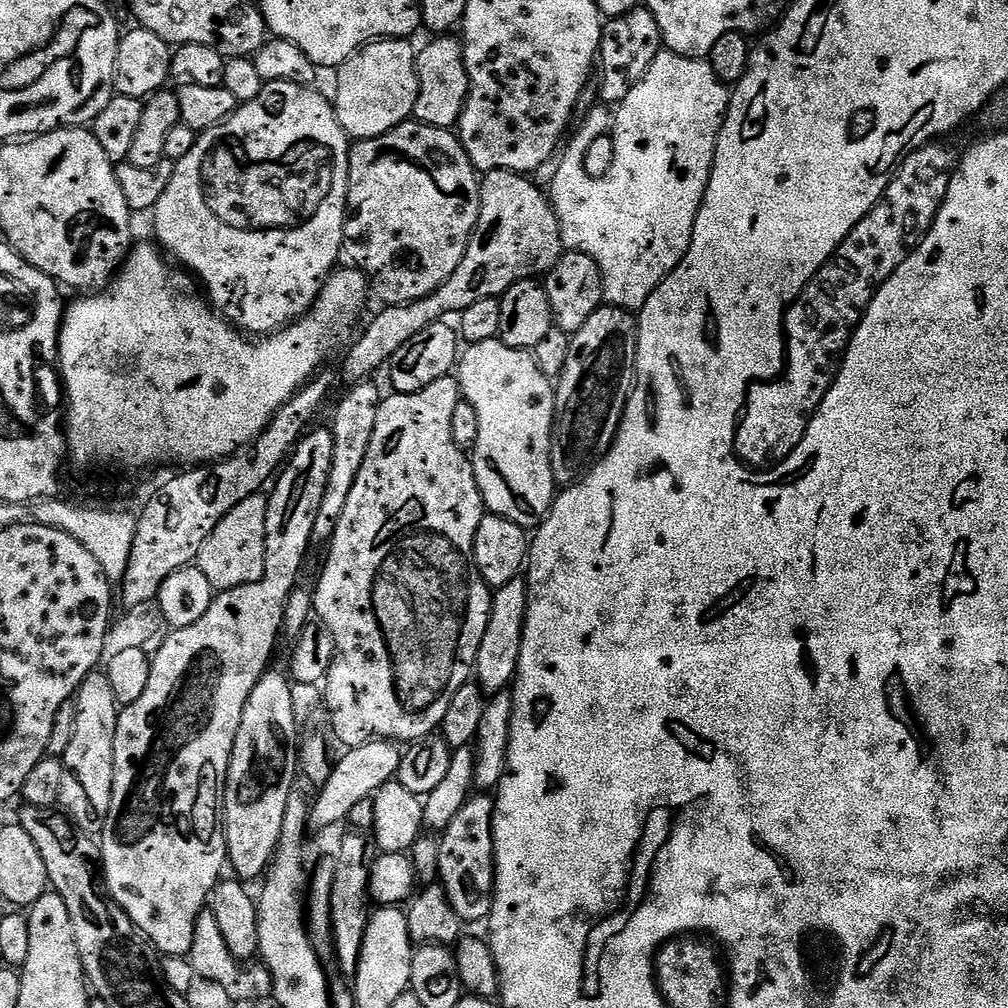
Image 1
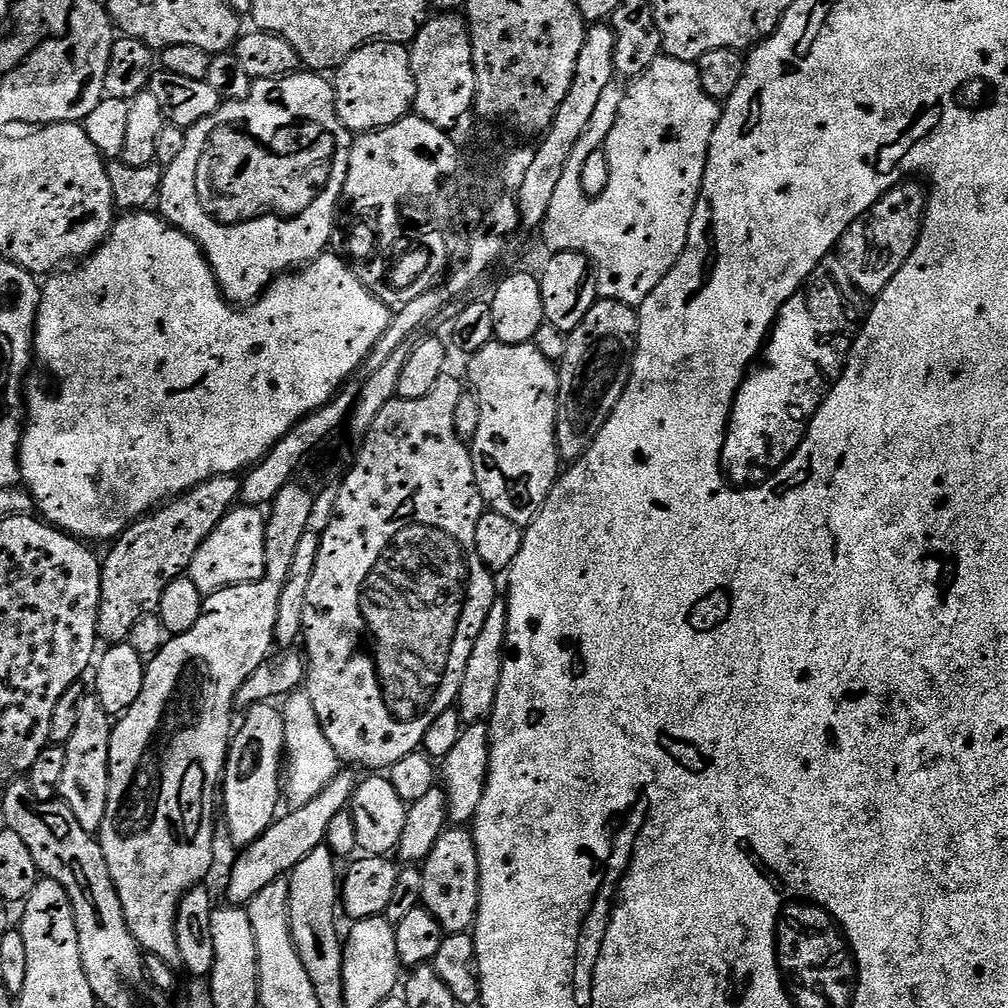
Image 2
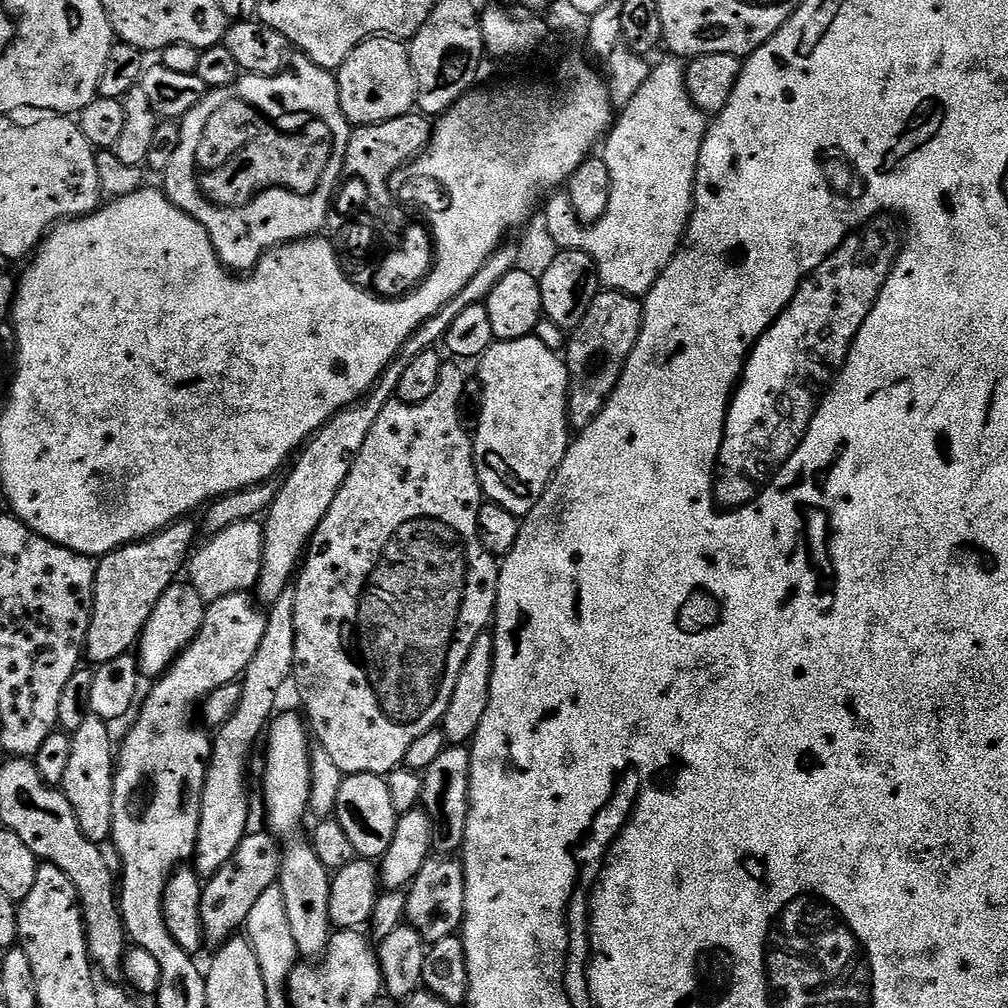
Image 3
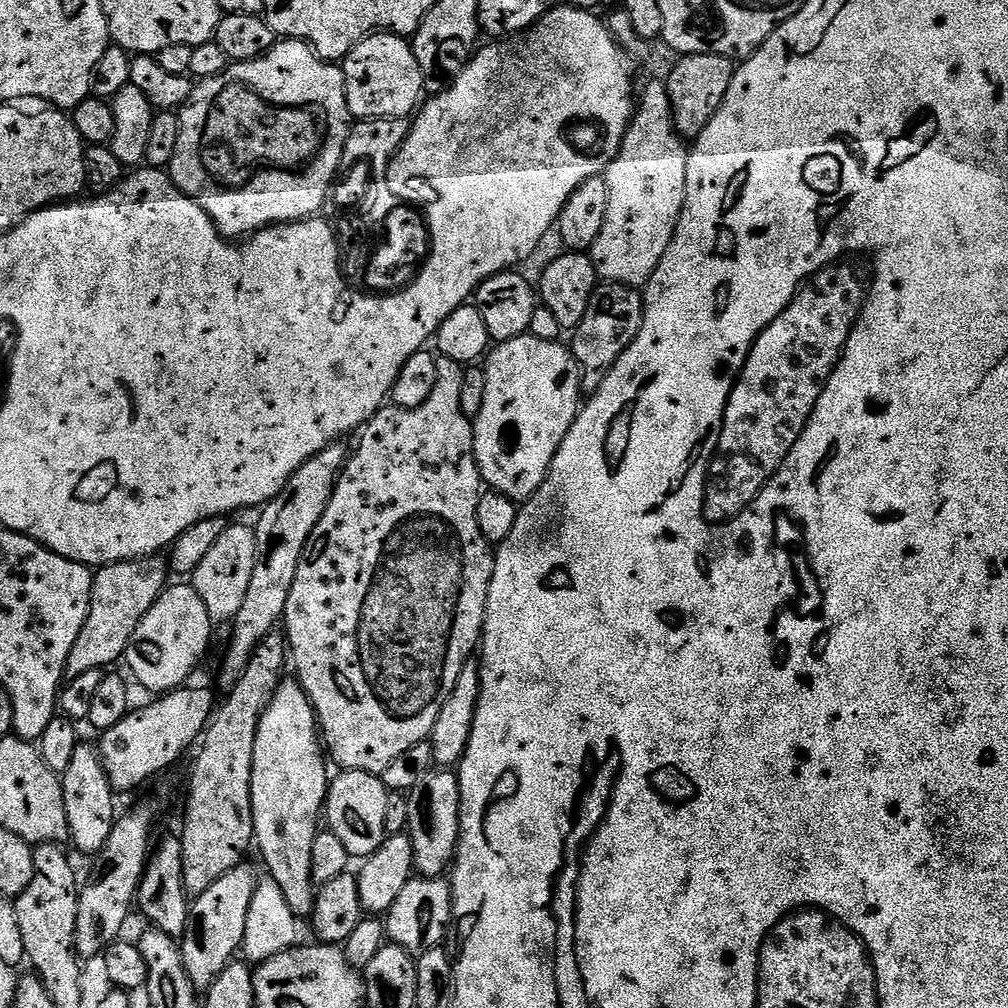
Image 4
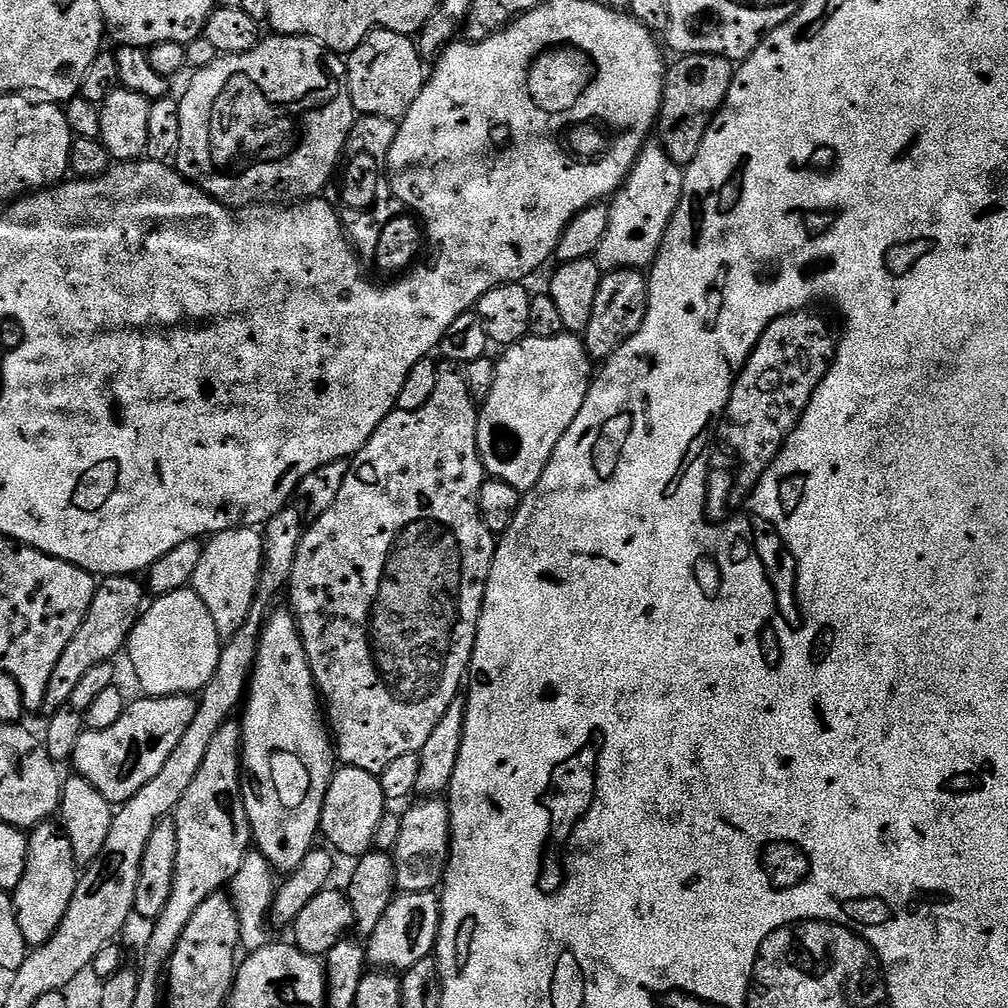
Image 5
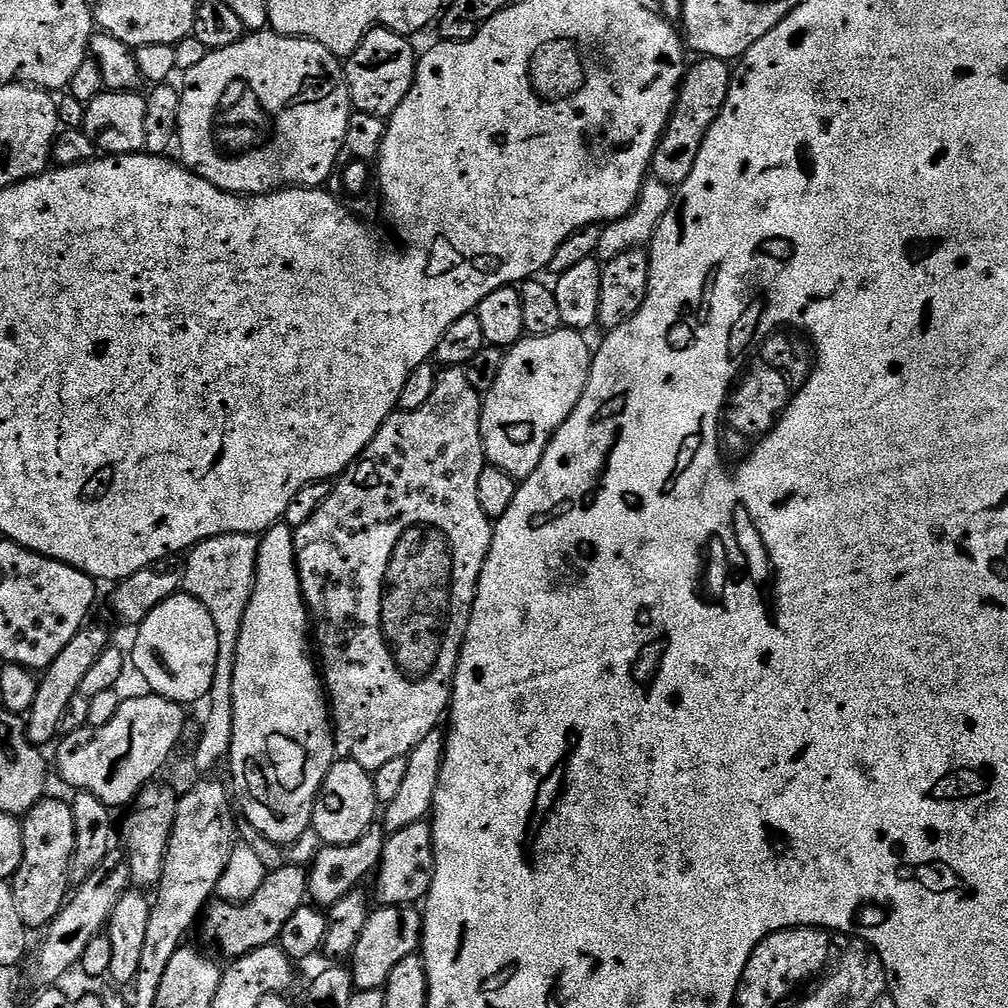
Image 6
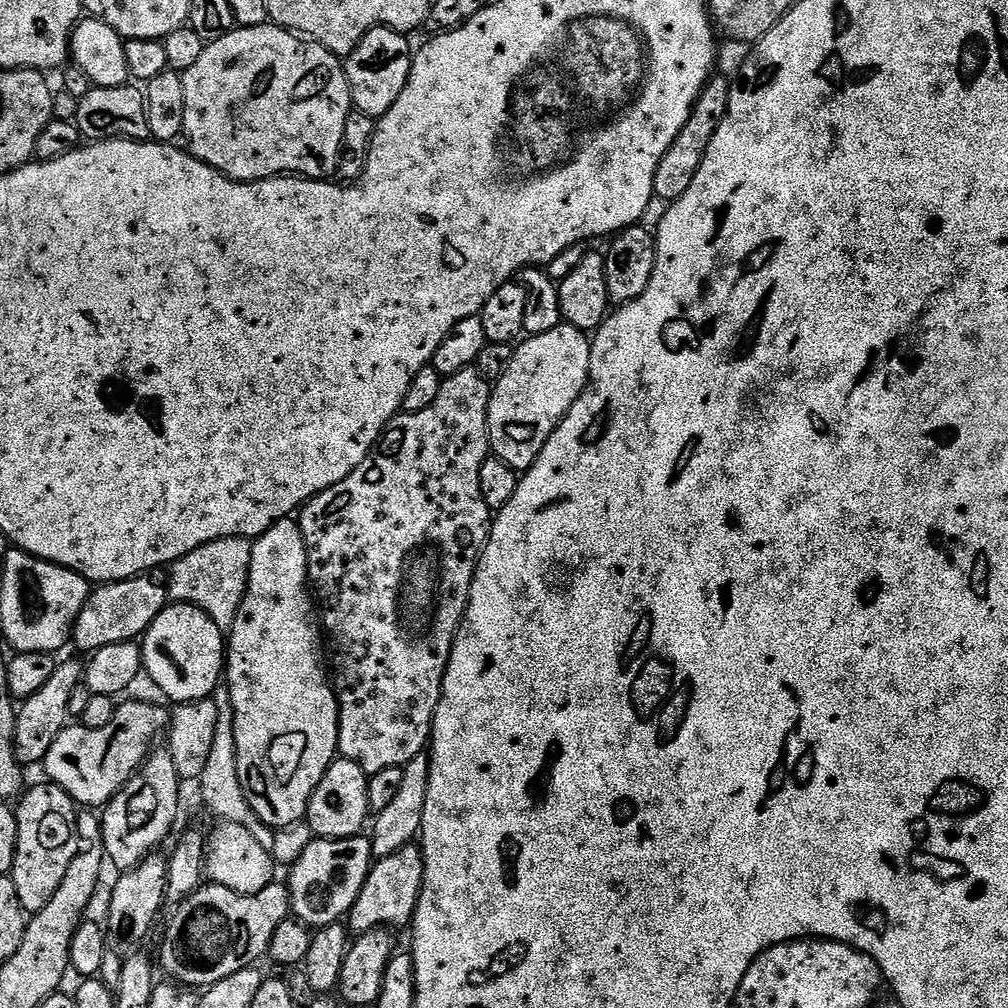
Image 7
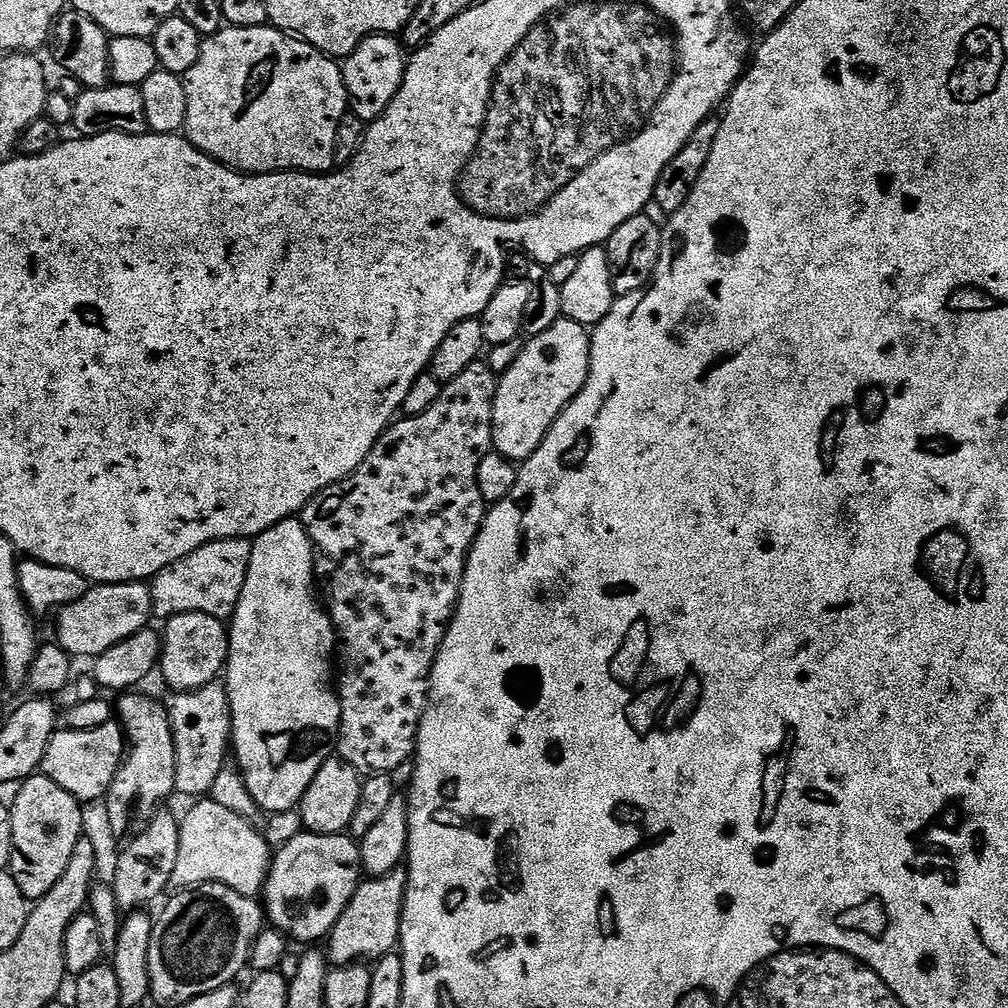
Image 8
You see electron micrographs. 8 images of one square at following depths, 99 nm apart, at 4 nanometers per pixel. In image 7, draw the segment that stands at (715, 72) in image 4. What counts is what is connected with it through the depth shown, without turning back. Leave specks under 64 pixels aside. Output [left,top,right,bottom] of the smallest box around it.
[652,74,731,202]

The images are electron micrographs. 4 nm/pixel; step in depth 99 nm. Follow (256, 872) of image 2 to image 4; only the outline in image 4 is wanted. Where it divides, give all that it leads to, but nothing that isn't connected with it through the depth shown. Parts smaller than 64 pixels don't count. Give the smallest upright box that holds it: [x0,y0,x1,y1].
[179,862,258,990]

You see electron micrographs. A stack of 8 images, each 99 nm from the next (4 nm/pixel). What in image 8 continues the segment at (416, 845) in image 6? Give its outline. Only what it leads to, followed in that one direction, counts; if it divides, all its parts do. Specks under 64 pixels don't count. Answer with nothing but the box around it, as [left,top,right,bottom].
[326,867,408,965]

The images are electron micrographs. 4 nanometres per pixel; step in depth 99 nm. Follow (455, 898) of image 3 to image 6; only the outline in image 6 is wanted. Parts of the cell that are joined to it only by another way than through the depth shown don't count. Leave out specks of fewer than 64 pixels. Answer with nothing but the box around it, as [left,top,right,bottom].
[350,906,424,991]

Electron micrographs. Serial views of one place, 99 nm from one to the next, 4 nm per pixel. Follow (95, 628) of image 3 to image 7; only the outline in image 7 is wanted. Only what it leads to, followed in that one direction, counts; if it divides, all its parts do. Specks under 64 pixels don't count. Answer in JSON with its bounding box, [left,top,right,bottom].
[14,660,85,765]

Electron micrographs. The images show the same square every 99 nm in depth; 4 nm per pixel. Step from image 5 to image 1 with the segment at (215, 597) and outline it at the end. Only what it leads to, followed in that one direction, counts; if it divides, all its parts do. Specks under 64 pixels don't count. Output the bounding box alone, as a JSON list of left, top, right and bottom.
[194,494,268,593]

